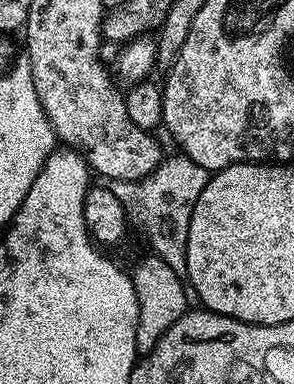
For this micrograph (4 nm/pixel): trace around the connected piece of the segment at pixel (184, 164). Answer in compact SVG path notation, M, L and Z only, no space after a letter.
M182 154L169 155L162 159L160 165L156 167L152 174L139 181L115 180L114 178L104 179L104 186L110 189L119 202L123 204L126 211L141 222L143 230L149 238L149 242L154 250L154 255L164 260L165 264L170 265L176 274L184 275L187 262L187 237L190 231L191 212L202 195L203 188L209 183L211 174L199 164Z

